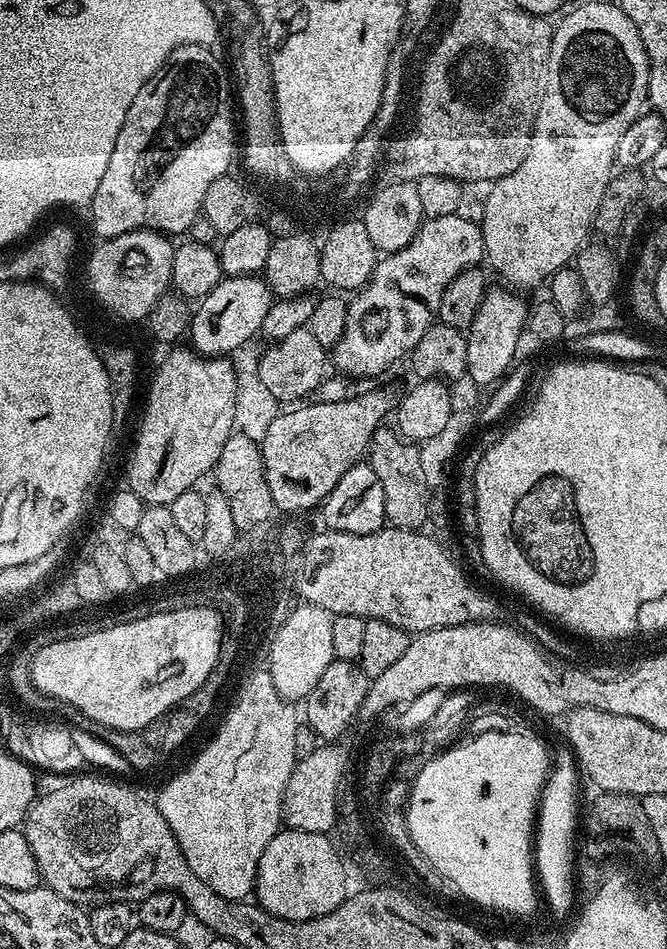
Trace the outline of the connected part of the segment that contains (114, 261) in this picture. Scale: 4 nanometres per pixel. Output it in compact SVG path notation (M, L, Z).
M139 228L97 243L88 260L88 284L102 307L117 315L120 321L143 321L168 291L172 282L174 244L163 232Z

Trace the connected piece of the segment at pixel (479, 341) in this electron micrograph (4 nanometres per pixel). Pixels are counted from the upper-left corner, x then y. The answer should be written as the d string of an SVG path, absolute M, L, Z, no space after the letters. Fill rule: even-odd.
M489 287L484 293L482 306L474 314L472 327L467 329L468 339L468 368L467 372L474 382L480 386L495 385L505 377L505 373L513 367L512 355L520 344L528 323L529 305L524 304L523 295L509 290L507 287Z

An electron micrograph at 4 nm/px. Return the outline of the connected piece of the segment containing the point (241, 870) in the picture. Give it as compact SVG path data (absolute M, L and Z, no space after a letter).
M252 672L247 678L240 684L243 695L236 704L235 712L228 717L219 739L204 752L199 763L187 775L180 776L176 783L171 784L161 801L164 815L168 816L169 824L172 824L177 836L180 836L182 854L190 870L194 870L198 879L206 882L206 886L210 886L214 894L241 902L253 895L262 850L266 850L270 838L274 838L274 834L282 828L286 786L290 782L291 771L297 764L294 736L298 727L297 705L285 707L281 704L268 676Z

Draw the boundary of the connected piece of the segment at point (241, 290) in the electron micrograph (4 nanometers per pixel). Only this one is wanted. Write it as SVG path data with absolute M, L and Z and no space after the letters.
M259 275L224 276L218 286L195 305L190 325L191 347L201 356L227 357L232 354L228 352L242 347L252 335L259 333L262 318L266 318L272 303L272 292Z

